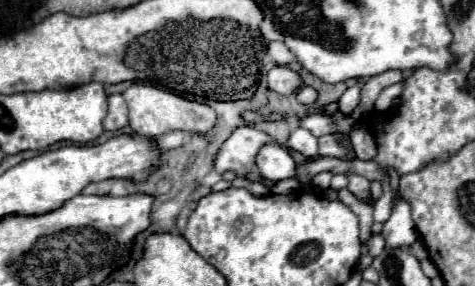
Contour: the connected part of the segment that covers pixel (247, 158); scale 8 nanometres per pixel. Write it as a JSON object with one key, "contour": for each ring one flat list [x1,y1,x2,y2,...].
{"contour":[[251,126,237,128,221,146,215,158,215,170,221,174,227,170,233,170,237,174,249,174,255,168,255,156,259,148,267,142,269,136]]}

